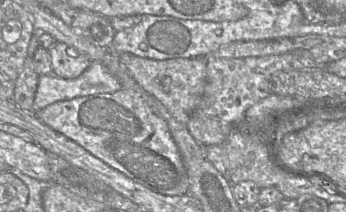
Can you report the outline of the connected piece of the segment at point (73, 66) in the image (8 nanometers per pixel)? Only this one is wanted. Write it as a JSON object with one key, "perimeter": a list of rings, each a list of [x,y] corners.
{"perimeter":[[[56,42],[48,51],[53,74],[61,78],[76,78],[92,64],[92,60],[87,55],[64,43]]]}

